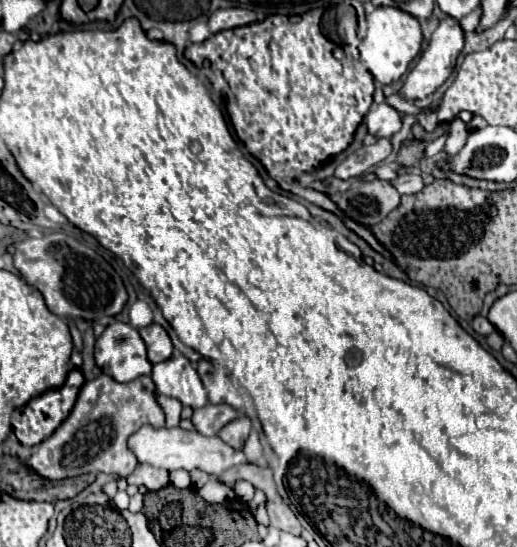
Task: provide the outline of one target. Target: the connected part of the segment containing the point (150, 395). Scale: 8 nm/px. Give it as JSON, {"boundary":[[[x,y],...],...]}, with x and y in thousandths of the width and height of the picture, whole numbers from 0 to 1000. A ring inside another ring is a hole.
{"boundary":[[[191,684],[176,698],[164,698],[130,768],[79,812],[95,826],[87,826],[87,834],[64,826],[60,837],[52,841],[52,848],[95,878],[118,878],[118,874],[157,870],[157,867],[172,867],[172,863],[203,863],[203,867],[222,867],[222,870],[246,874],[265,852],[261,830],[253,826],[253,819],[246,819],[250,797],[261,793],[280,775],[296,779],[296,782],[311,782],[319,775],[315,764],[319,764],[315,750],[308,746],[304,731],[300,731],[300,706],[288,691],[269,687],[269,691],[238,702],[238,698],[219,695],[211,684]]]}

